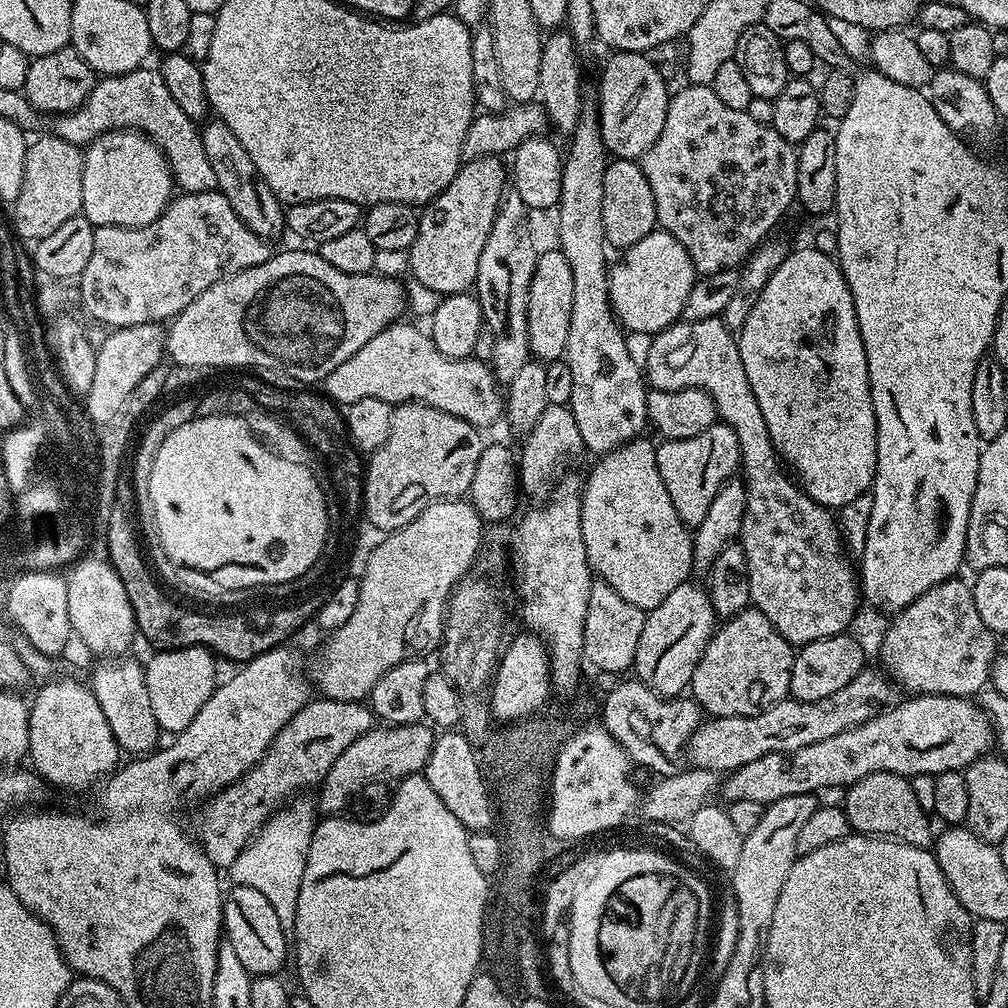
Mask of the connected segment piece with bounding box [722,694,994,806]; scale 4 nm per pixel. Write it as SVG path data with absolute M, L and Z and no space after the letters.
M916 694L904 699L908 700L901 699L893 703L874 718L862 722L862 726L851 728L842 734L834 734L834 738L822 738L822 742L802 746L793 752L775 752L762 758L754 758L754 762L746 762L746 766L736 768L723 777L722 796L724 792L725 801L728 802L745 800L767 806L776 800L798 794L820 794L823 788L843 789L875 772L893 772L909 778L916 775L936 776L942 772L955 772L967 768L978 757L987 756L993 751L992 723L975 699L931 694Z

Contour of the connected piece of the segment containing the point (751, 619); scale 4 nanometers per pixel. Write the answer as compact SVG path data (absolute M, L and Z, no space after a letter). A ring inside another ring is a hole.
M749 606L723 621L712 633L712 641L706 646L692 675L691 695L709 717L753 716L764 712L789 695L793 655L793 645L788 644L786 638L782 638L782 634L774 630L774 626L770 626L770 618L766 618L766 614L762 614L757 608Z

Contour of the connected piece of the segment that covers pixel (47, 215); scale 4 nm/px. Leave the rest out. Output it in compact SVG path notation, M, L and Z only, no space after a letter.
M51 134L31 141L23 164L22 190L13 201L13 231L31 242L50 236L64 222L83 211L82 174L84 173L83 151L75 144Z

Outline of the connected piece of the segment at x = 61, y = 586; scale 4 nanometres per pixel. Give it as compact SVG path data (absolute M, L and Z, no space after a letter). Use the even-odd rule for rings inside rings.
M21 571L16 581L8 590L8 616L12 619L11 627L26 637L46 656L59 657L60 652L68 644L68 639L73 639L72 623L70 622L70 606L66 602L68 581L59 571Z

